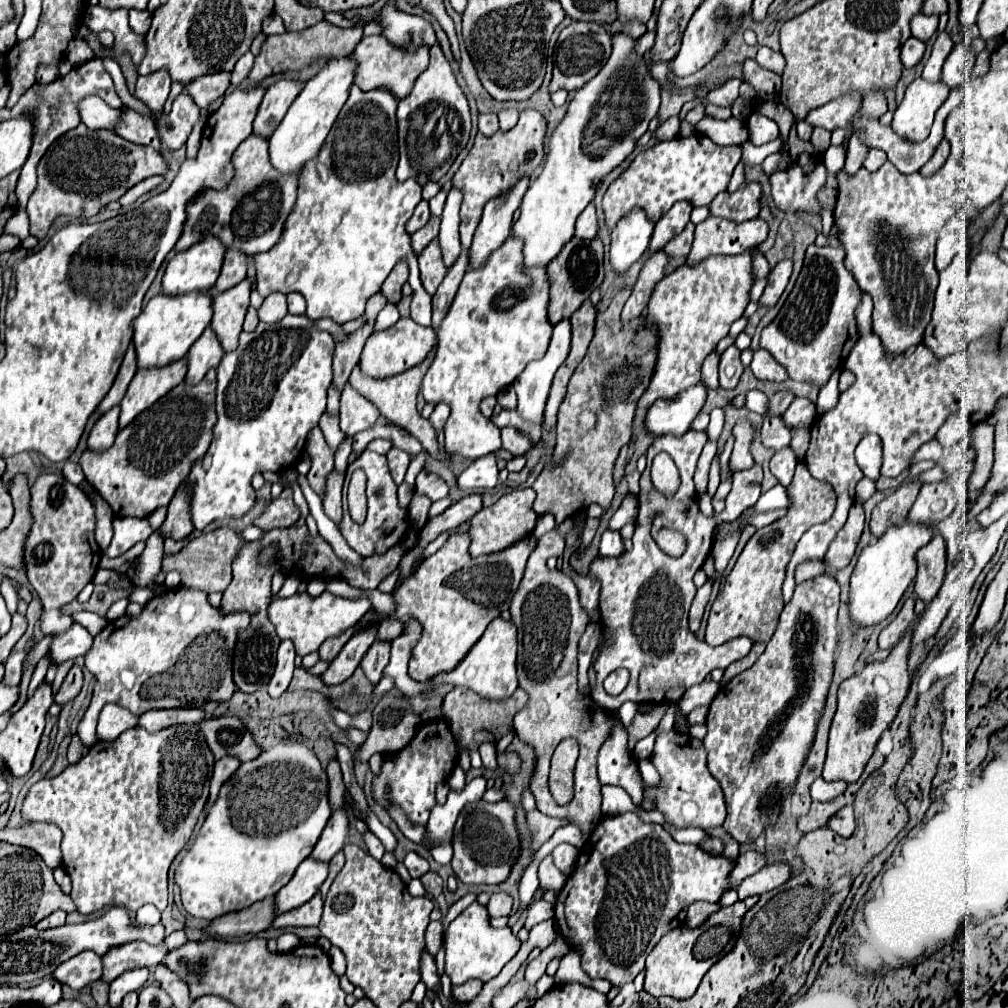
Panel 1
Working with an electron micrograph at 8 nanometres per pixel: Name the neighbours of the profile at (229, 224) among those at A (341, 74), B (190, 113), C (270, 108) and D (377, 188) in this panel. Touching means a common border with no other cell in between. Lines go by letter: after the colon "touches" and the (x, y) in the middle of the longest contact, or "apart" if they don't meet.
A: touches (275, 167)
B: apart
C: touches (260, 135)
D: touches (284, 223)

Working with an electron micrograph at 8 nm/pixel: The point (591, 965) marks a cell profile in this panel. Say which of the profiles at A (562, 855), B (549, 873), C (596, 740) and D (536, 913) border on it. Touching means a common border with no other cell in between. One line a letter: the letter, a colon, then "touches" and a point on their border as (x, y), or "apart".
A: touches (574, 865)
B: touches (563, 884)
C: touches (594, 827)
D: touches (553, 911)

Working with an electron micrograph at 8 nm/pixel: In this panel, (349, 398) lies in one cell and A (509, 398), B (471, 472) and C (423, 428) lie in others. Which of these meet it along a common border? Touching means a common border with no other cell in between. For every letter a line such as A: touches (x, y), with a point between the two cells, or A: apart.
A: apart
B: apart
C: touches (366, 398)

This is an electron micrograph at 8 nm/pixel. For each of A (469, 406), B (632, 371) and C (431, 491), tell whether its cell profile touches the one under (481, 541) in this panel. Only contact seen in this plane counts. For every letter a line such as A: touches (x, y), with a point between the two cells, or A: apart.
A: apart
B: touches (534, 501)
C: apart

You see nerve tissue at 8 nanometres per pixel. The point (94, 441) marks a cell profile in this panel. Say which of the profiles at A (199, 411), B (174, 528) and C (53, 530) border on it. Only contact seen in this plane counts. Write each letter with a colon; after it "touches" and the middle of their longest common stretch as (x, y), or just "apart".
A: touches (108, 447)
B: apart
C: apart

